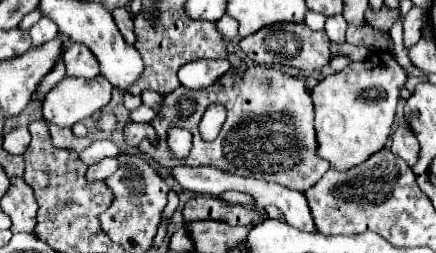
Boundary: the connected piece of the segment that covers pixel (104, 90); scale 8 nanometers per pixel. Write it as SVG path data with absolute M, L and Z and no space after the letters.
M97 74L91 80L83 78L63 78L55 88L49 90L49 94L43 100L43 120L61 128L71 128L75 122L81 122L89 116L93 116L97 110L105 108L111 100L111 82L103 78L103 74Z

